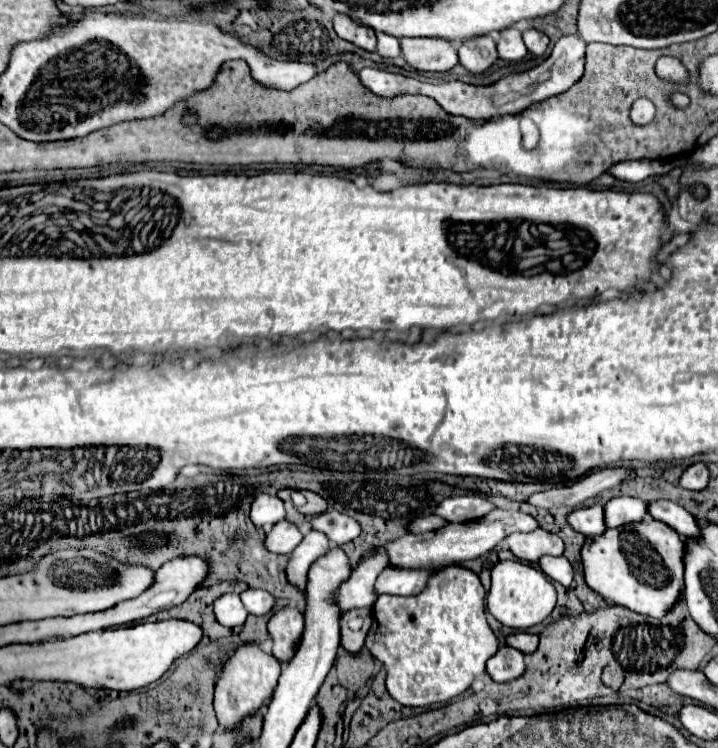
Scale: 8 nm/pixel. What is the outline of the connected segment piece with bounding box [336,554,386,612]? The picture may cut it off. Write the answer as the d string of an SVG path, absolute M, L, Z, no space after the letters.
M374 556L370 560L360 562L356 568L352 568L350 578L338 588L336 602L340 606L340 612L346 612L350 608L364 608L372 606L376 600L374 594L374 582L378 574L386 568L386 556Z

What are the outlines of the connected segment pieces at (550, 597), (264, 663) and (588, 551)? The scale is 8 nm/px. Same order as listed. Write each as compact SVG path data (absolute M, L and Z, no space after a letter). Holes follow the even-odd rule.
M504 560L492 568L492 586L486 598L486 610L500 624L516 630L526 630L548 618L554 606L556 606L556 588L542 572L536 572L536 568L532 568L530 564L518 560Z
M242 644L234 652L234 656L226 662L222 678L216 682L214 710L216 710L218 722L220 722L220 730L234 732L246 716L250 716L258 708L266 706L272 698L278 676L280 676L280 664L274 656L262 652L262 648L258 644Z
M616 496L604 504L604 516L608 530L602 532L602 536L586 538L586 548L582 548L586 584L594 592L602 594L610 604L626 606L644 616L662 618L676 604L684 584L682 538L660 520L648 520L646 502L640 498ZM620 524L624 526L616 528Z

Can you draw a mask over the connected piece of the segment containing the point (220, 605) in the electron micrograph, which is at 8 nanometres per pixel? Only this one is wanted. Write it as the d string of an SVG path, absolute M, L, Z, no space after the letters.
M224 594L214 602L214 614L216 620L222 626L234 628L234 626L242 626L248 618L248 612L244 608L244 604L240 602L238 594Z

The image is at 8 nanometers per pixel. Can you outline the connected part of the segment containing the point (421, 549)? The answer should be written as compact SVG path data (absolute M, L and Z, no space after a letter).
M494 510L478 520L460 522L460 524L446 524L440 530L424 532L424 534L404 534L398 540L386 542L382 548L388 556L388 566L396 568L438 568L444 564L462 564L466 560L478 558L490 552L498 542L502 542L512 532L532 532L538 528L538 522L524 512L512 510Z

